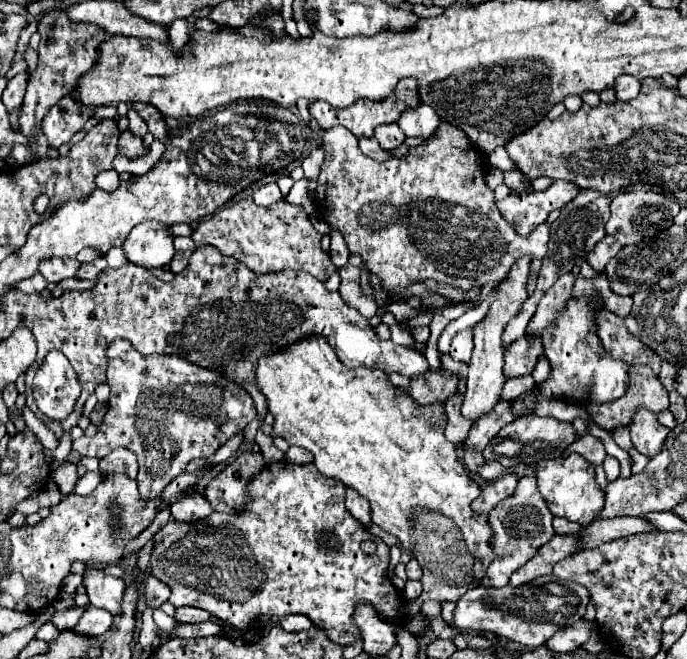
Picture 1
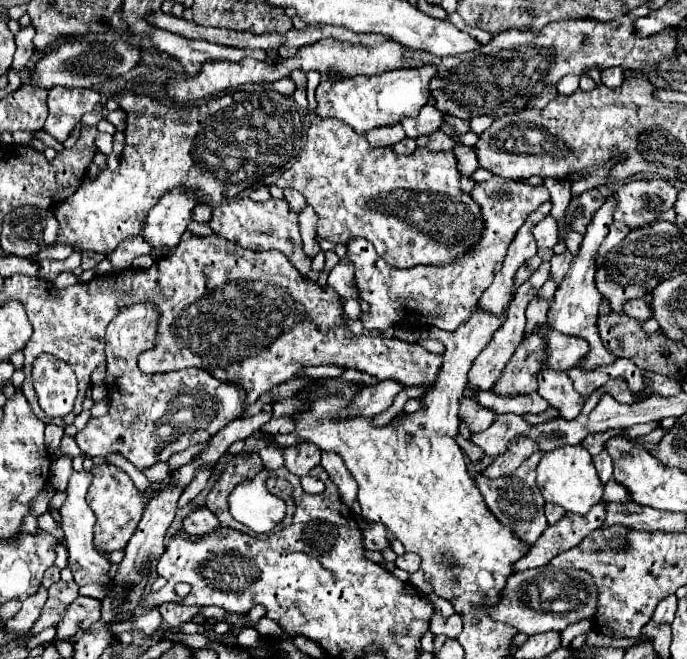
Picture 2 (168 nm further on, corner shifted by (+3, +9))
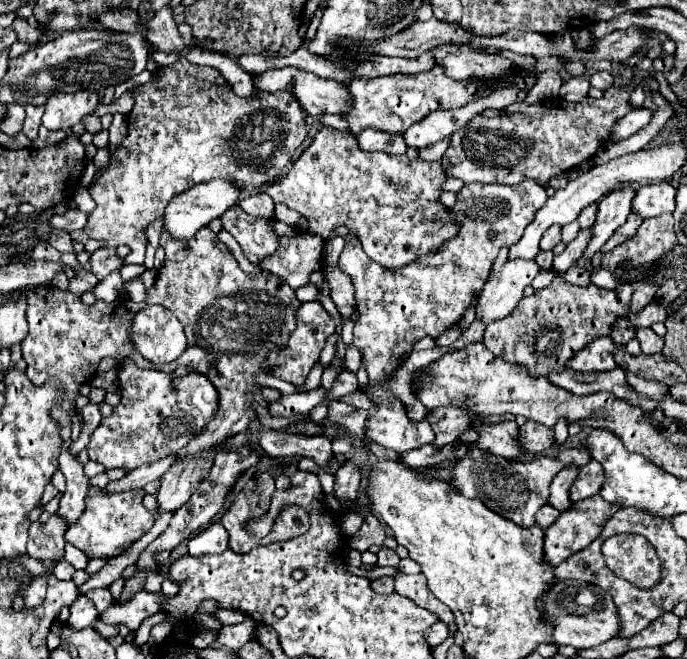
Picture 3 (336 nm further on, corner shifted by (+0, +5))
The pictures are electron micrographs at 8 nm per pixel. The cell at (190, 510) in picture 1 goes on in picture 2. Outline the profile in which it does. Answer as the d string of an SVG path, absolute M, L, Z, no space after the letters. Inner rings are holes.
M195 506L183 520L183 530L197 536L205 536L209 530L217 526L219 526L219 520L207 506Z

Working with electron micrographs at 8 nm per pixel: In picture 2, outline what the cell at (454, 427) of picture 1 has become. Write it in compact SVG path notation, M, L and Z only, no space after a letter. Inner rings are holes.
M461 396L461 400L459 400L459 420L463 420L471 432L487 430L489 424L493 424L495 416L497 414L493 410L479 406L469 396Z

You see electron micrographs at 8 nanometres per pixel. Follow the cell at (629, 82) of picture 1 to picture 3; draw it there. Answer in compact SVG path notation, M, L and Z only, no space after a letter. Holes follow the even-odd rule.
M594 72L590 76L590 86L594 88L600 88L600 90L606 90L608 86L612 86L612 74L610 72Z

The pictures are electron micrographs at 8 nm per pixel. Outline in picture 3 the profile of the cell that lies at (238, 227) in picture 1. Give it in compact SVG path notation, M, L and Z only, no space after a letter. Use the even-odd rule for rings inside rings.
M240 206L230 208L220 220L224 224L224 230L236 238L236 242L242 246L244 256L252 264L258 264L264 260L264 256L276 250L278 234L270 226L272 220L250 216Z

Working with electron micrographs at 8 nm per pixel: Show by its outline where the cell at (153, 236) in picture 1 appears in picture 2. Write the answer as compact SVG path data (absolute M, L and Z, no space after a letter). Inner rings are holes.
M173 188L169 190L169 194L165 194L147 214L145 222L143 222L143 230L141 236L143 240L151 246L151 248L175 248L183 236L183 232L187 230L187 224L191 222L191 210L199 204L199 198L193 196L193 192L185 190L185 188Z

